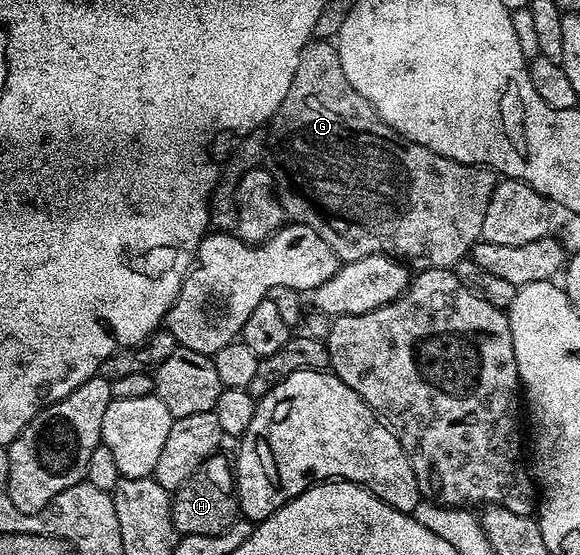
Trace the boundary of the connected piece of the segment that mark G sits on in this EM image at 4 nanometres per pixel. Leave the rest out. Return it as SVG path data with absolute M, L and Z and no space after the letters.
M304 53L303 59L297 64L293 84L289 84L289 92L285 92L285 100L281 100L281 108L269 123L265 169L271 174L271 179L275 181L277 196L283 205L284 215L288 219L317 228L320 239L326 245L328 242L335 249L336 256L343 262L352 262L364 254L378 252L394 256L396 259L398 259L397 257L408 258L411 261L412 271L415 272L454 268L459 261L466 259L472 253L470 250L482 236L482 224L493 195L492 188L487 187L487 177L489 177L487 167L466 166L457 160L449 160L449 156L441 156L421 144L413 144L413 140L409 140L393 128L389 128L389 124L385 124L385 120L381 120L381 116L373 108L373 104L369 104L369 100L365 100L365 96L361 96L361 92L351 89L349 80L345 80L345 68L341 68L338 53L311 53Z

